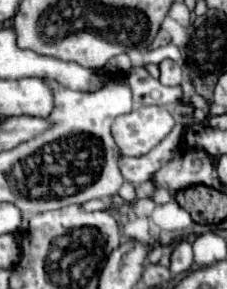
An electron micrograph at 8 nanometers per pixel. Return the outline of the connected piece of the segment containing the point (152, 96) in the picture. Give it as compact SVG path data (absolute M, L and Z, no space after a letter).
M132 67L128 83L138 105L172 105L182 95L178 87L166 87L158 79L152 79L144 67Z

